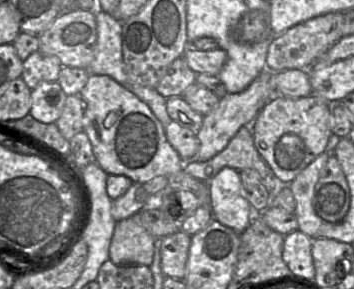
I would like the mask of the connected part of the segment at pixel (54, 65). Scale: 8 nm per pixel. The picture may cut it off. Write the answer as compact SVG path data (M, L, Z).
M36 51L23 61L21 78L34 89L40 83L57 81L62 67L58 57Z

